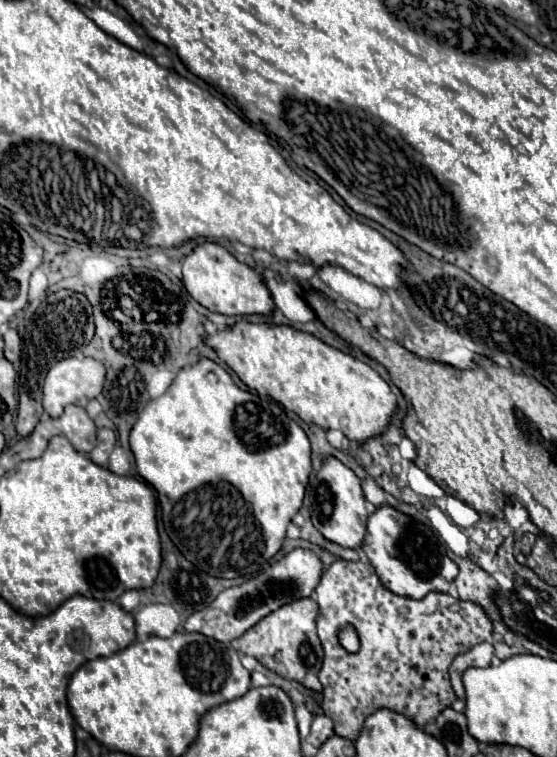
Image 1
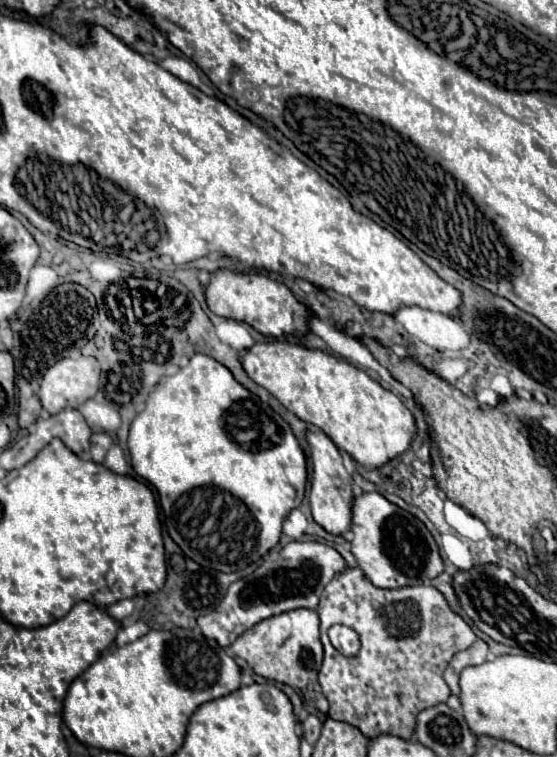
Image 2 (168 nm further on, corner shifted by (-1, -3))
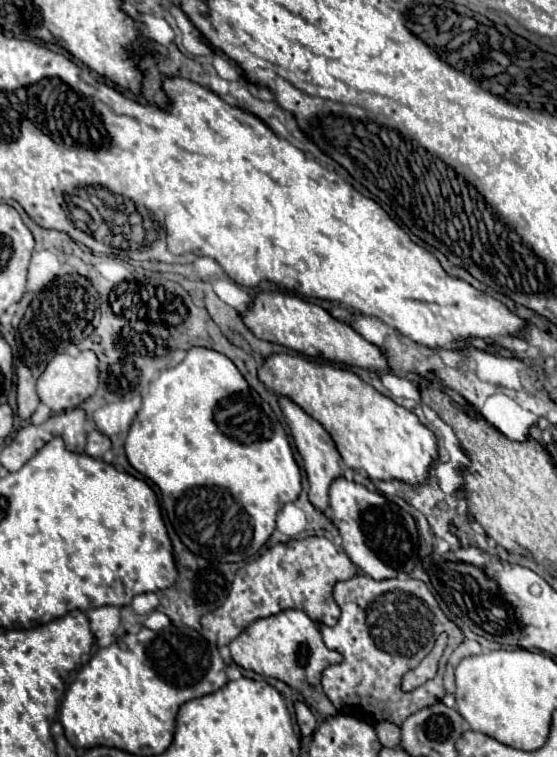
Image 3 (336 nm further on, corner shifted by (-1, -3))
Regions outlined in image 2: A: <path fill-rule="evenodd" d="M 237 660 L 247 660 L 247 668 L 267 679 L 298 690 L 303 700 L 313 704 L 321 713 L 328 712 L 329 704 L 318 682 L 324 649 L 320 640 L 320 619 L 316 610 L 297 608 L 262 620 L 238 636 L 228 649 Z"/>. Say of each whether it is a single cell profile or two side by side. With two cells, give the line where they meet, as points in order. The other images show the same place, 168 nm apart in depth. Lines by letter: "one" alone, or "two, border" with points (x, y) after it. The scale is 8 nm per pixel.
A: one

